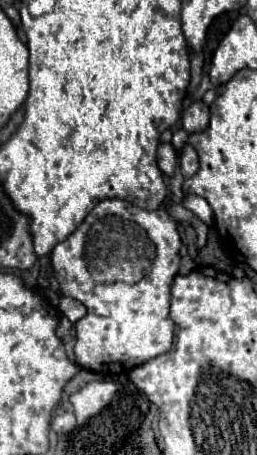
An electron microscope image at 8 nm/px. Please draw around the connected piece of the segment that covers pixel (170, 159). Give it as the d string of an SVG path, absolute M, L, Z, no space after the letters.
M161 142L159 150L157 150L157 160L159 160L161 172L165 172L167 176L171 176L173 170L175 170L175 164L177 164L177 152L175 152L173 144Z

